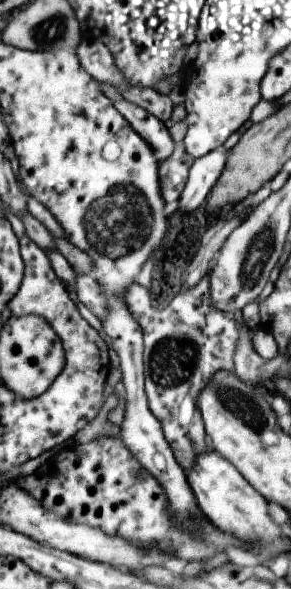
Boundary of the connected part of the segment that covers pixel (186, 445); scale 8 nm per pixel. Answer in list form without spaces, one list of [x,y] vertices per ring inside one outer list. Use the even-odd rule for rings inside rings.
[[[207,270],[207,274],[203,274],[193,288],[173,295],[169,304],[159,310],[150,304],[151,293],[138,284],[131,286],[125,296],[129,311],[137,320],[142,333],[143,385],[147,407],[151,415],[159,422],[174,460],[185,471],[191,467],[194,457],[206,448],[204,425],[196,406],[197,396],[215,372],[232,372],[232,355],[238,338],[234,314],[217,310],[210,302],[209,274],[210,270]]]

